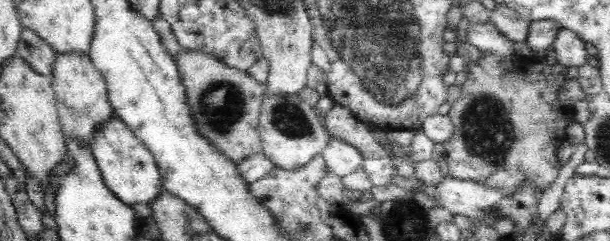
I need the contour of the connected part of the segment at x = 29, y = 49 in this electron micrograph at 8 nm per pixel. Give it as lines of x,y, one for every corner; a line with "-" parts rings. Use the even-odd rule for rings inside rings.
23,29
16,53
20,57
28,59
28,64
36,69
36,72
40,72
44,76
51,76
56,50
40,38
36,32

